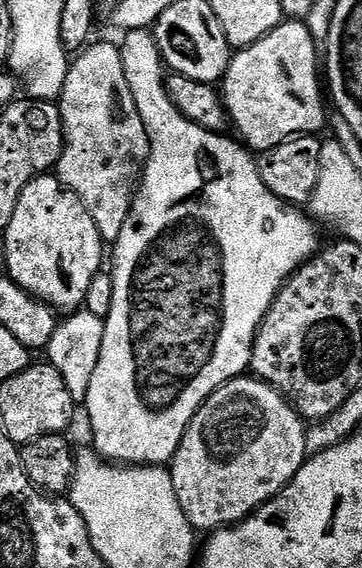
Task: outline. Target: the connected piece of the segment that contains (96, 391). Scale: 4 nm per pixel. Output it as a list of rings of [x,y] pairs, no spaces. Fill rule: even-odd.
[[[130,30],[124,35],[125,43],[120,43],[119,49],[121,52],[121,60],[123,62],[123,68],[125,69],[125,76],[127,78],[127,84],[131,88],[133,93],[133,99],[137,105],[137,111],[139,116],[143,120],[145,125],[145,131],[149,137],[149,156],[143,167],[143,177],[139,182],[139,189],[133,200],[133,208],[131,211],[131,224],[125,225],[123,232],[117,237],[113,250],[113,267],[111,267],[111,273],[113,276],[113,299],[111,300],[111,308],[109,309],[109,315],[104,318],[105,331],[103,332],[103,346],[99,352],[99,364],[95,364],[95,372],[91,376],[91,382],[87,388],[87,396],[83,403],[84,409],[89,409],[89,426],[93,429],[93,443],[91,443],[92,449],[96,453],[100,454],[102,459],[108,460],[113,464],[124,464],[127,466],[160,466],[162,464],[172,463],[175,452],[179,448],[179,444],[183,440],[185,435],[185,429],[189,427],[190,420],[197,415],[197,409],[202,406],[210,396],[218,390],[224,382],[229,382],[233,378],[240,378],[246,373],[245,370],[250,369],[251,359],[253,356],[253,343],[259,333],[259,327],[264,323],[265,314],[271,308],[271,304],[277,298],[278,292],[282,286],[288,282],[292,274],[295,273],[298,266],[304,266],[314,254],[318,253],[319,245],[317,246],[317,226],[318,223],[314,221],[308,213],[300,214],[296,205],[283,201],[281,198],[276,198],[270,190],[263,184],[263,180],[259,176],[257,171],[257,164],[254,155],[250,153],[244,145],[232,142],[229,138],[224,138],[226,135],[221,132],[210,132],[204,130],[199,124],[195,124],[191,120],[187,120],[180,112],[175,108],[175,104],[169,98],[169,91],[165,88],[166,75],[161,74],[163,71],[163,63],[161,61],[161,53],[157,50],[156,44],[153,42],[153,35],[149,30]]]

